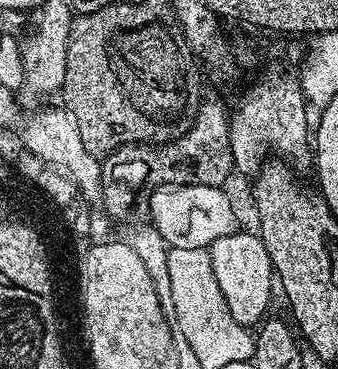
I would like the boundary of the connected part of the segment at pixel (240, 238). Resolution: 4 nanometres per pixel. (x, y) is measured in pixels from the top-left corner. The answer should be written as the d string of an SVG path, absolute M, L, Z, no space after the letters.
M237 230L226 237L216 238L208 251L210 275L216 278L218 292L224 294L226 308L232 310L232 318L236 318L238 324L254 326L269 313L266 311L270 308L270 295L274 288L276 292L276 277L272 258L268 258L268 246L264 246L261 236L250 232Z

